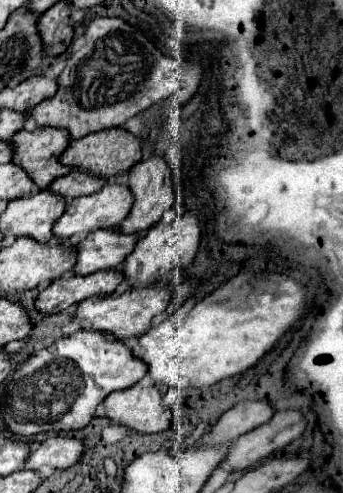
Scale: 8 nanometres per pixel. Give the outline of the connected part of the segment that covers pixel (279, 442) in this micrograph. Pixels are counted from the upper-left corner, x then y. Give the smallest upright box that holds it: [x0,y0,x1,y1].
[218,411,306,471]

